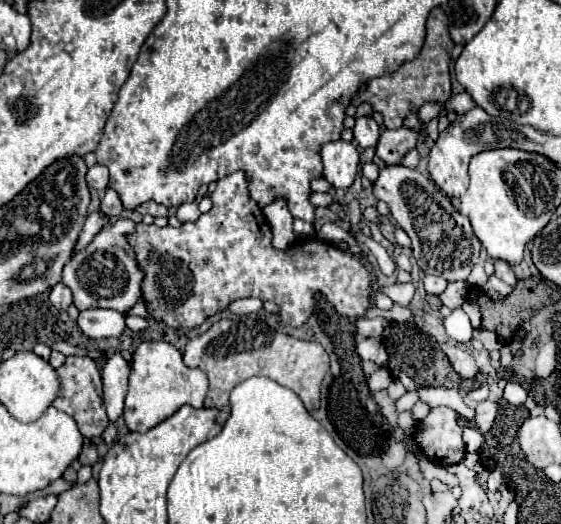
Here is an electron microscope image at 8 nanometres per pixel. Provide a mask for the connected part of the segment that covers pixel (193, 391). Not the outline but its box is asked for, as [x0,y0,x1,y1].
[123,340,207,432]

